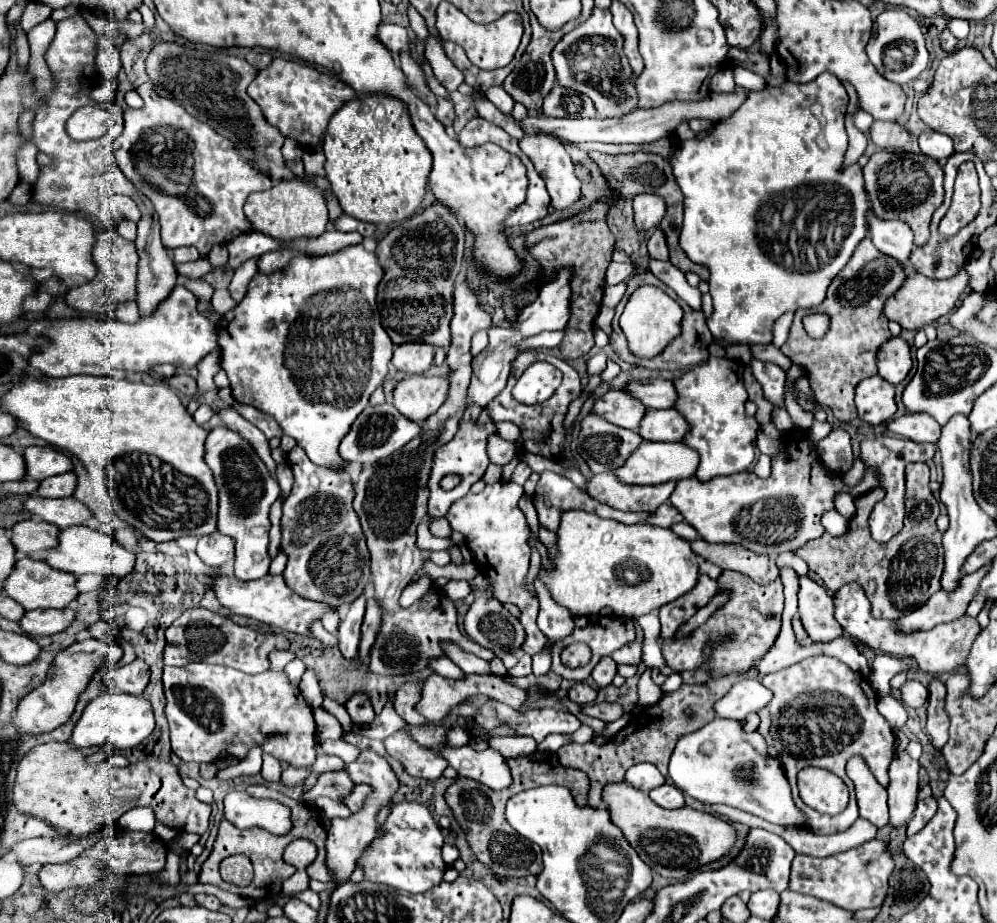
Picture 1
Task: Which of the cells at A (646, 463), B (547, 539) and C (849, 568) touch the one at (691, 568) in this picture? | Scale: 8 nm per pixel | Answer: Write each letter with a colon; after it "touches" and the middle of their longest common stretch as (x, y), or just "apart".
A: apart
B: touches (557, 546)
C: apart

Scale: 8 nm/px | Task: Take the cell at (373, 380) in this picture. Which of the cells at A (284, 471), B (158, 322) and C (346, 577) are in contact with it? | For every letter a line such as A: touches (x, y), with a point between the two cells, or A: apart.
A: apart
B: touches (216, 335)
C: touches (317, 463)

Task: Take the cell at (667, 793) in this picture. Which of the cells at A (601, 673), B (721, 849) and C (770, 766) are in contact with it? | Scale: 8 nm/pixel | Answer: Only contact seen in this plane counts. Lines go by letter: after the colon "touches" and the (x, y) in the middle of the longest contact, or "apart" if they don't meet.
A: apart
B: touches (661, 805)
C: touches (676, 786)

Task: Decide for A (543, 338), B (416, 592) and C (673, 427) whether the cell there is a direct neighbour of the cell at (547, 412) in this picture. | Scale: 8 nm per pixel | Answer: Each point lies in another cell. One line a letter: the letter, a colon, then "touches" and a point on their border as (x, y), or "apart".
A: touches (530, 349)
B: apart
C: apart

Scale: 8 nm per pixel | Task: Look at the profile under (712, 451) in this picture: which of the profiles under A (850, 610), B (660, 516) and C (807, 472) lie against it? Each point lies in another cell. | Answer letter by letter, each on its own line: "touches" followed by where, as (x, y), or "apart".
A: apart
B: apart
C: touches (720, 475)

